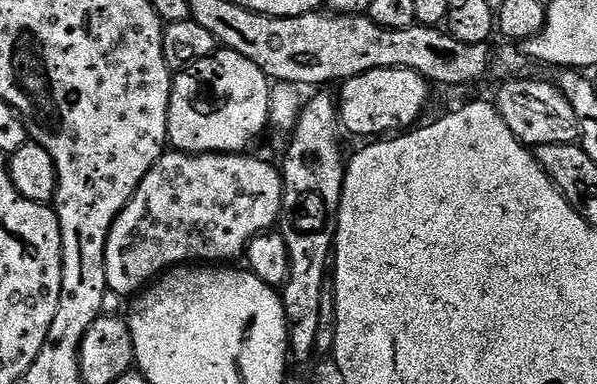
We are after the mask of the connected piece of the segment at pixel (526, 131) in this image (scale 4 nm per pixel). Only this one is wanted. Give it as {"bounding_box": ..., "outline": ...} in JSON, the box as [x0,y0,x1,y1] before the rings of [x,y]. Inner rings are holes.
{"bounding_box":[493,79,579,147],"outline":[[[507,79],[502,82],[499,94],[493,97],[493,104],[498,109],[501,119],[505,119],[505,127],[513,131],[518,141],[528,147],[538,147],[545,143],[572,143],[578,138],[579,124],[577,115],[573,115],[573,107],[569,99],[552,83],[547,81],[527,81],[531,79]]]}

